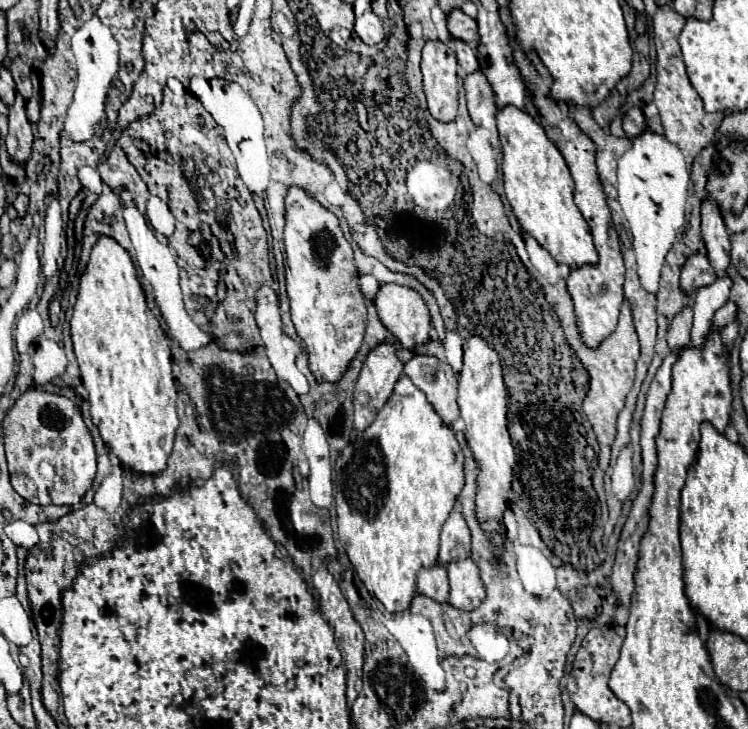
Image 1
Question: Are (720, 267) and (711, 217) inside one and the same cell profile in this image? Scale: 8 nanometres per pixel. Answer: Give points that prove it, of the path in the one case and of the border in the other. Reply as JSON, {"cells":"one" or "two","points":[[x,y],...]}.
{"cells":"one","points":[[714,243]]}

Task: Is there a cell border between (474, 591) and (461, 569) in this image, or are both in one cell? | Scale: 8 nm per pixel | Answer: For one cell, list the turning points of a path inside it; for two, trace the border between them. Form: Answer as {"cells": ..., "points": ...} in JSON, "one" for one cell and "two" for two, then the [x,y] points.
{"cells":"one","points":[[472,579]]}

